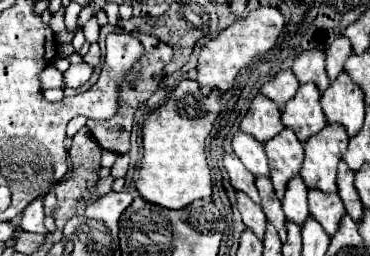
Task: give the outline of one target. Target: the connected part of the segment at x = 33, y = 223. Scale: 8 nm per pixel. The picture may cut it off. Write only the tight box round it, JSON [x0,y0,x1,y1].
[22,200,46,234]

